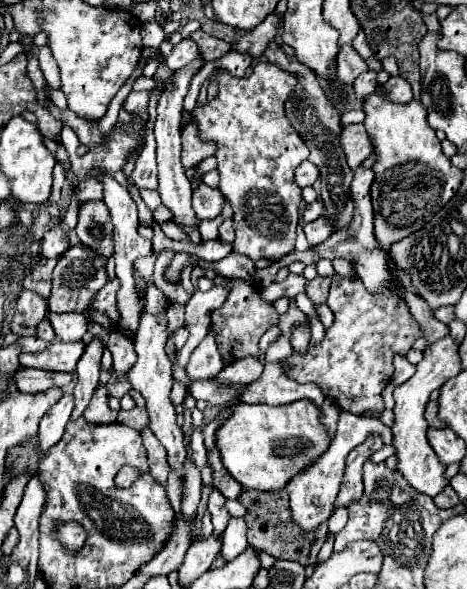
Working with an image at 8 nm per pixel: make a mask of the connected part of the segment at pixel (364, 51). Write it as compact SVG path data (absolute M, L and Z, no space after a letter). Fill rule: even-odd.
M362 31L358 33L358 37L356 37L356 41L354 41L352 45L356 47L356 51L358 51L358 55L360 55L360 57L362 57L364 61L372 57L372 51L370 51L370 47L368 47L368 43L364 41L364 33L362 33Z

